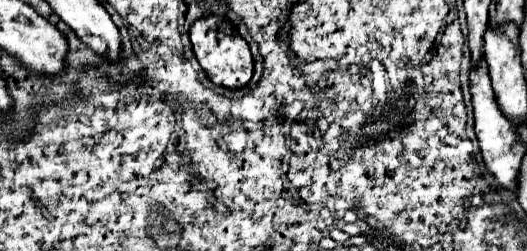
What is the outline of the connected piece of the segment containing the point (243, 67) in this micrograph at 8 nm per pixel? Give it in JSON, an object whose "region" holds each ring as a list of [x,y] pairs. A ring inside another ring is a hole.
{"region":[[[206,16],[192,24],[190,28],[190,40],[196,54],[196,60],[208,74],[208,78],[214,84],[226,86],[226,88],[242,88],[250,82],[252,70],[254,70],[254,58],[250,52],[248,42],[238,34],[236,26],[222,16]]]}

